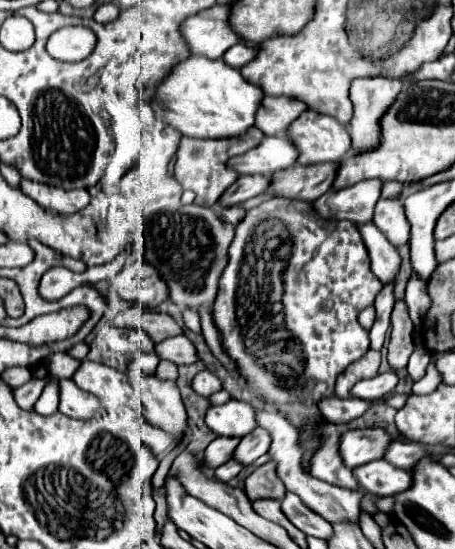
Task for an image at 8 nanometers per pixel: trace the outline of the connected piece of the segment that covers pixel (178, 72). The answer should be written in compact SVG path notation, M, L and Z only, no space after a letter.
M190 56L188 60L180 62L170 74L168 78L158 86L154 102L142 102L140 110L148 112L148 118L154 120L156 116L160 116L162 122L174 126L176 130L180 130L184 136L192 136L192 138L234 138L234 136L242 136L244 132L248 132L248 128L254 126L254 116L262 104L264 92L260 90L260 86L250 84L242 78L240 70L230 68L224 60L210 60L204 56Z

